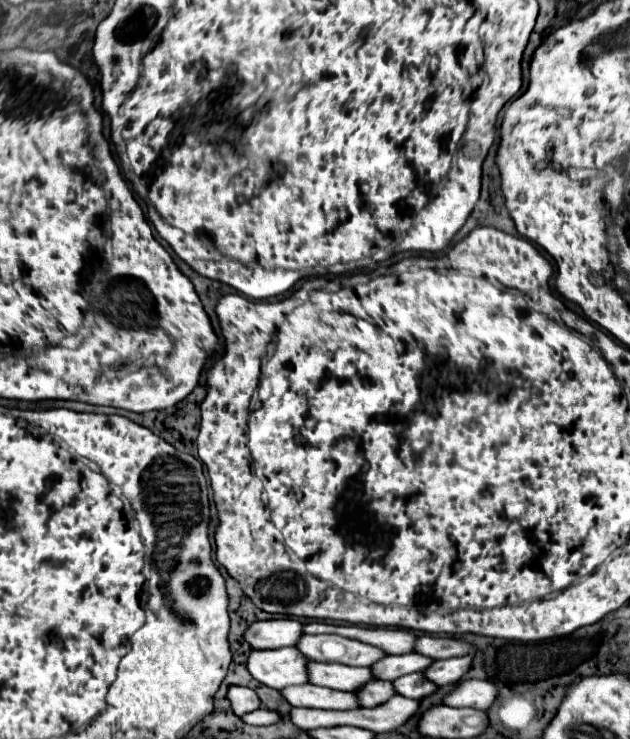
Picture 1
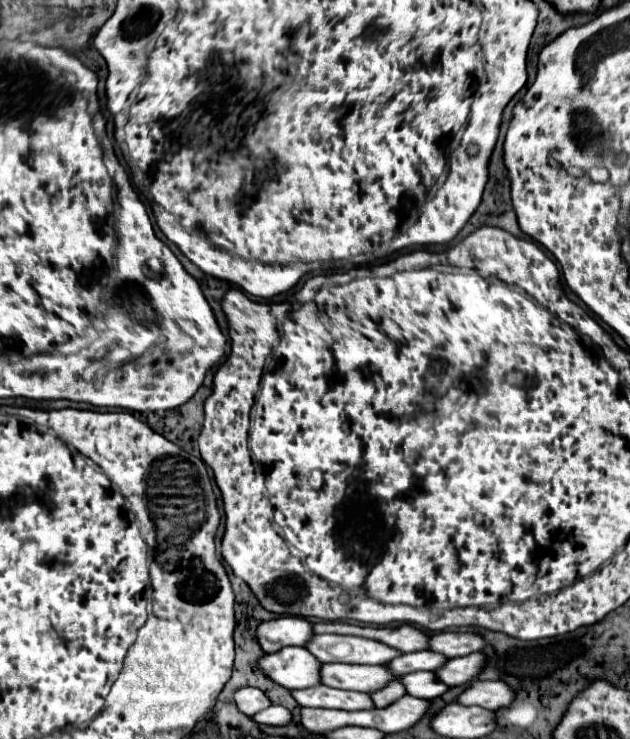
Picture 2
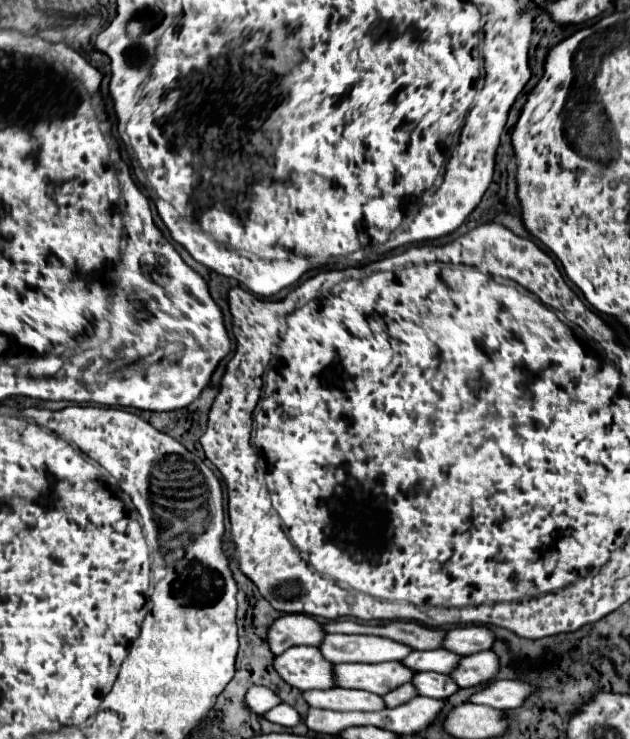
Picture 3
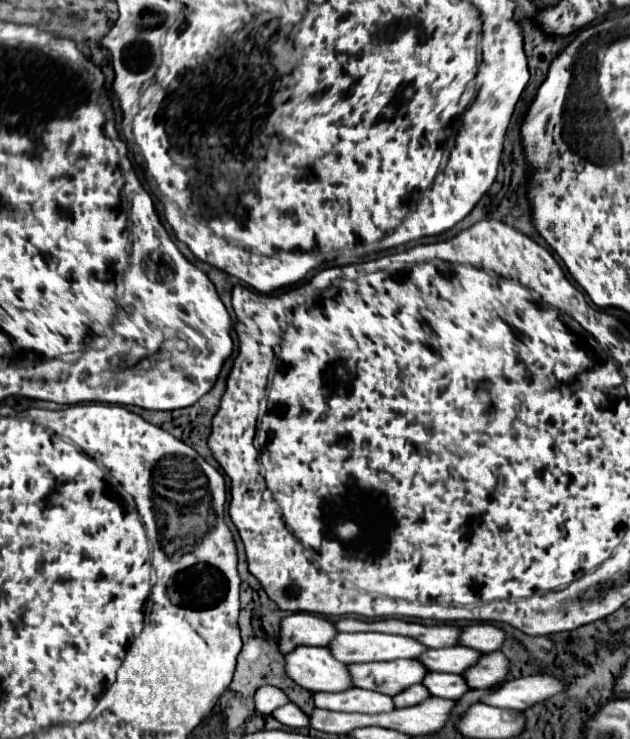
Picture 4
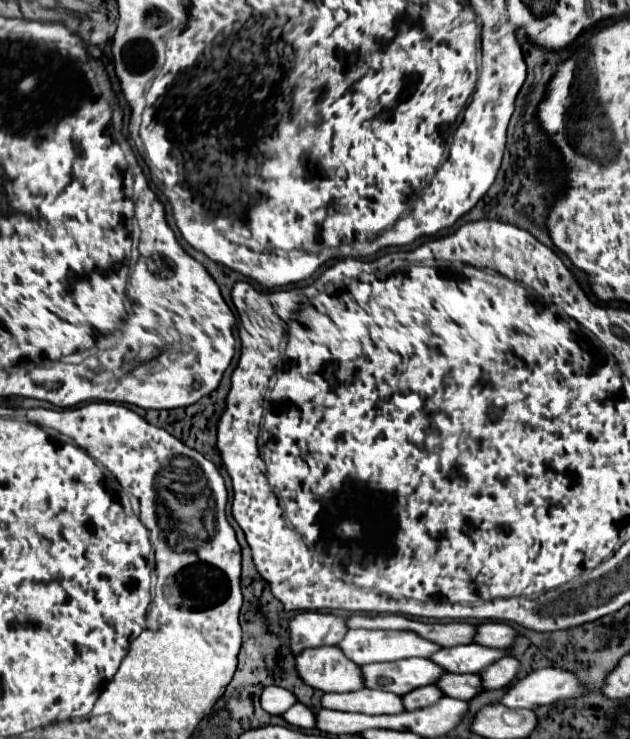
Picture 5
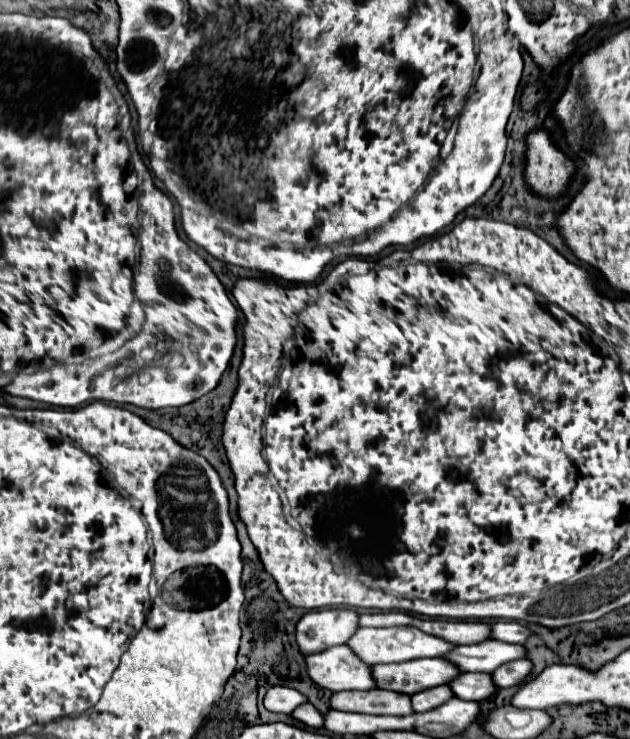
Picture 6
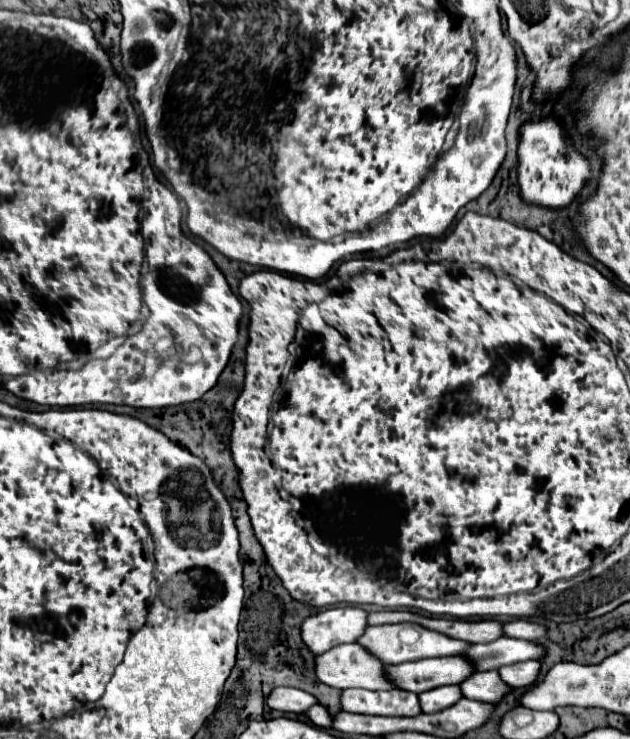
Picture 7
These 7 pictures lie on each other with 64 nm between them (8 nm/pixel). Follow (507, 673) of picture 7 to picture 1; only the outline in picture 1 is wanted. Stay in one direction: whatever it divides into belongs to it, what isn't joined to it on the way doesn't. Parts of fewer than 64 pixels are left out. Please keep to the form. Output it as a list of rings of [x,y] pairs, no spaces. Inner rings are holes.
[[[460,656],[460,658],[448,658],[448,660],[436,660],[428,670],[424,670],[424,676],[432,680],[436,686],[448,686],[458,684],[464,680],[466,672],[472,668],[474,656]]]

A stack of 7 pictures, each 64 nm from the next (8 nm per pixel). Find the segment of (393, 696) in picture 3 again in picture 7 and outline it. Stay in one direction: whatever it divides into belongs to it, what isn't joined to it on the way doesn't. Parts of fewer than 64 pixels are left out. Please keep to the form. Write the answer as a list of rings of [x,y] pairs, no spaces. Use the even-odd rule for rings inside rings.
[[[440,686],[436,690],[428,690],[420,694],[420,704],[426,714],[442,712],[444,708],[450,708],[456,704],[456,700],[462,700],[464,694],[460,692],[460,686]]]

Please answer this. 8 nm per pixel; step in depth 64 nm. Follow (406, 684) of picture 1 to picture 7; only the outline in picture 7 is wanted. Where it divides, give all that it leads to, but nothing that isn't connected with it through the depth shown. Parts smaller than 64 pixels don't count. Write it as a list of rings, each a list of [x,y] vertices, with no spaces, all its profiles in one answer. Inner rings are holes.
[[[474,672],[470,678],[466,678],[462,684],[462,694],[470,700],[480,700],[480,702],[500,702],[506,698],[506,694],[512,692],[504,680],[500,680],[498,672]]]

